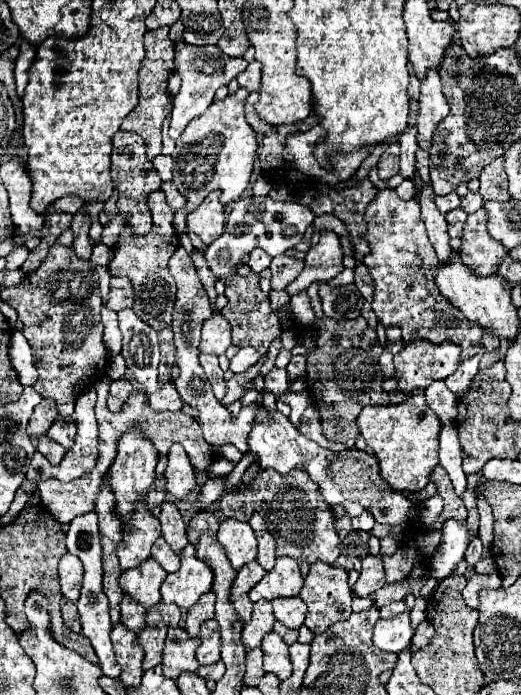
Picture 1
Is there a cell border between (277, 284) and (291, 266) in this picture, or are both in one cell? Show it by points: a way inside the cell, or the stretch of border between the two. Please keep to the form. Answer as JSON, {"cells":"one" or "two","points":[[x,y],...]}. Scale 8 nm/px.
{"cells":"one","points":[[287,275]]}

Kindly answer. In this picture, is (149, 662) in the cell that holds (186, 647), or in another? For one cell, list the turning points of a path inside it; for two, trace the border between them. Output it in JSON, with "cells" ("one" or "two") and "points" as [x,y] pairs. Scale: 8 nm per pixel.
{"cells":"two","points":[[161,665],[163,660],[163,651],[165,648],[167,631],[169,630],[169,627]]}

